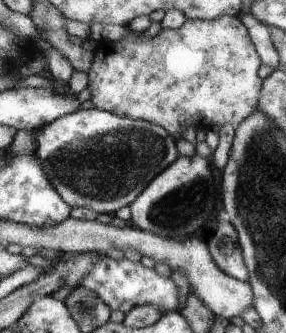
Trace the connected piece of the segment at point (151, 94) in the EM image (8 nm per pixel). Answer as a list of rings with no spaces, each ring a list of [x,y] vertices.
[[[220,16],[215,20],[185,20],[175,30],[161,27],[154,37],[146,39],[146,41],[141,41],[137,37],[138,34],[129,30],[129,34],[120,41],[98,42],[96,49],[92,53],[93,58],[87,71],[87,87],[90,90],[89,100],[95,108],[162,126],[176,141],[178,138],[182,138],[181,131],[186,126],[192,126],[194,129],[207,129],[212,125],[221,126],[224,124],[237,126],[258,107],[259,89],[262,87],[262,80],[258,78],[256,70],[260,67],[261,61],[255,49],[254,42],[251,40],[250,33],[248,33],[247,26],[243,24],[240,17]]]

